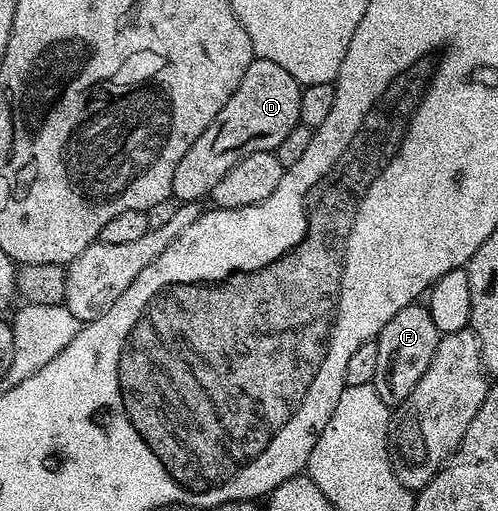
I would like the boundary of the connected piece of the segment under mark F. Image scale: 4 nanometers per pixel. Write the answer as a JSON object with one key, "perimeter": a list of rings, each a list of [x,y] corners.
{"perimeter":[[[416,303],[409,307],[401,307],[385,327],[381,327],[377,343],[377,375],[374,387],[377,395],[390,407],[396,407],[403,400],[409,399],[413,387],[425,375],[429,363],[433,359],[433,351],[437,351],[437,343],[441,334],[437,323],[433,323],[433,315],[426,304]]]}

